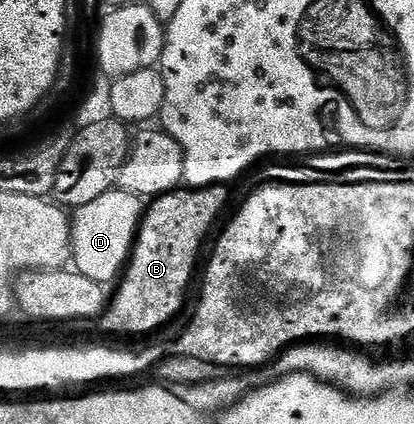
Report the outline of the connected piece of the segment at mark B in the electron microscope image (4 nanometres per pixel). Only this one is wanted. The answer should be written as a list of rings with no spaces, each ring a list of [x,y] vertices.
[[[204,185],[201,189],[178,187],[172,193],[163,193],[148,202],[137,227],[133,252],[129,254],[128,262],[116,286],[117,294],[108,298],[105,311],[99,318],[103,332],[153,333],[156,329],[163,328],[180,311],[181,304],[185,301],[185,292],[189,289],[189,280],[193,277],[193,268],[197,265],[197,256],[201,253],[201,244],[229,201],[227,190],[225,185]]]

